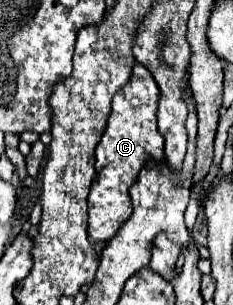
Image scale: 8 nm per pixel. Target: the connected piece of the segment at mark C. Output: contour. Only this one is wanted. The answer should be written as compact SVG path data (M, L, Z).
M142 64L134 66L132 80L112 100L112 112L96 146L96 178L88 196L88 236L94 242L108 242L118 228L130 218L130 186L138 180L142 168L150 162L160 164L164 160L164 136L156 128L156 108L160 90L150 70Z

